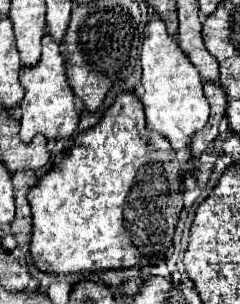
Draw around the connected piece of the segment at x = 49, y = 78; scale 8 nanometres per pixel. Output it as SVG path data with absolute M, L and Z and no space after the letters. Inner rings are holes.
M46 34L42 38L42 58L34 68L26 68L20 72L20 84L24 88L24 98L20 102L22 120L20 120L20 140L30 142L36 134L46 136L48 140L70 138L78 128L80 114L74 104L74 94L70 84L66 82L64 58L60 54L60 46Z

